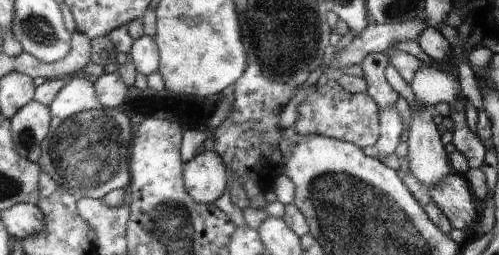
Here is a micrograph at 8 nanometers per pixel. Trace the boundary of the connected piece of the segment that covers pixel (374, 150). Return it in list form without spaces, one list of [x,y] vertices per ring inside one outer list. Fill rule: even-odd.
[[[395,106],[379,112],[379,140],[363,149],[366,157],[384,161],[392,155],[400,143],[403,123]]]

